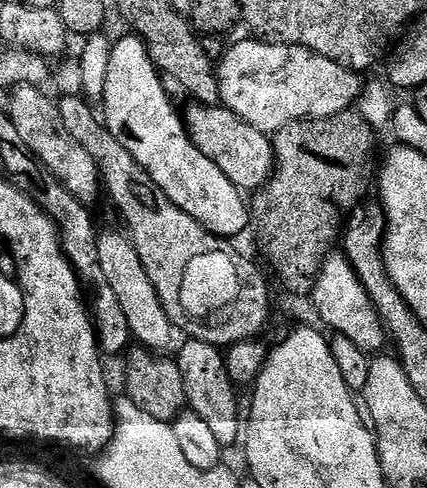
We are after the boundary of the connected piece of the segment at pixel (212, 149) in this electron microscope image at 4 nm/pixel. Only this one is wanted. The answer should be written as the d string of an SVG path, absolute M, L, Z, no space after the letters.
M195 102L189 103L189 105L188 109L185 111L183 109L182 121L194 146L198 150L202 150L202 154L206 154L206 158L210 158L210 162L214 162L218 166L218 170L222 170L222 174L226 174L226 178L230 178L230 182L234 182L236 188L241 190L263 188L274 167L274 153L269 133L259 132L254 126L250 126L250 122L238 118L238 114L234 114L226 107Z

